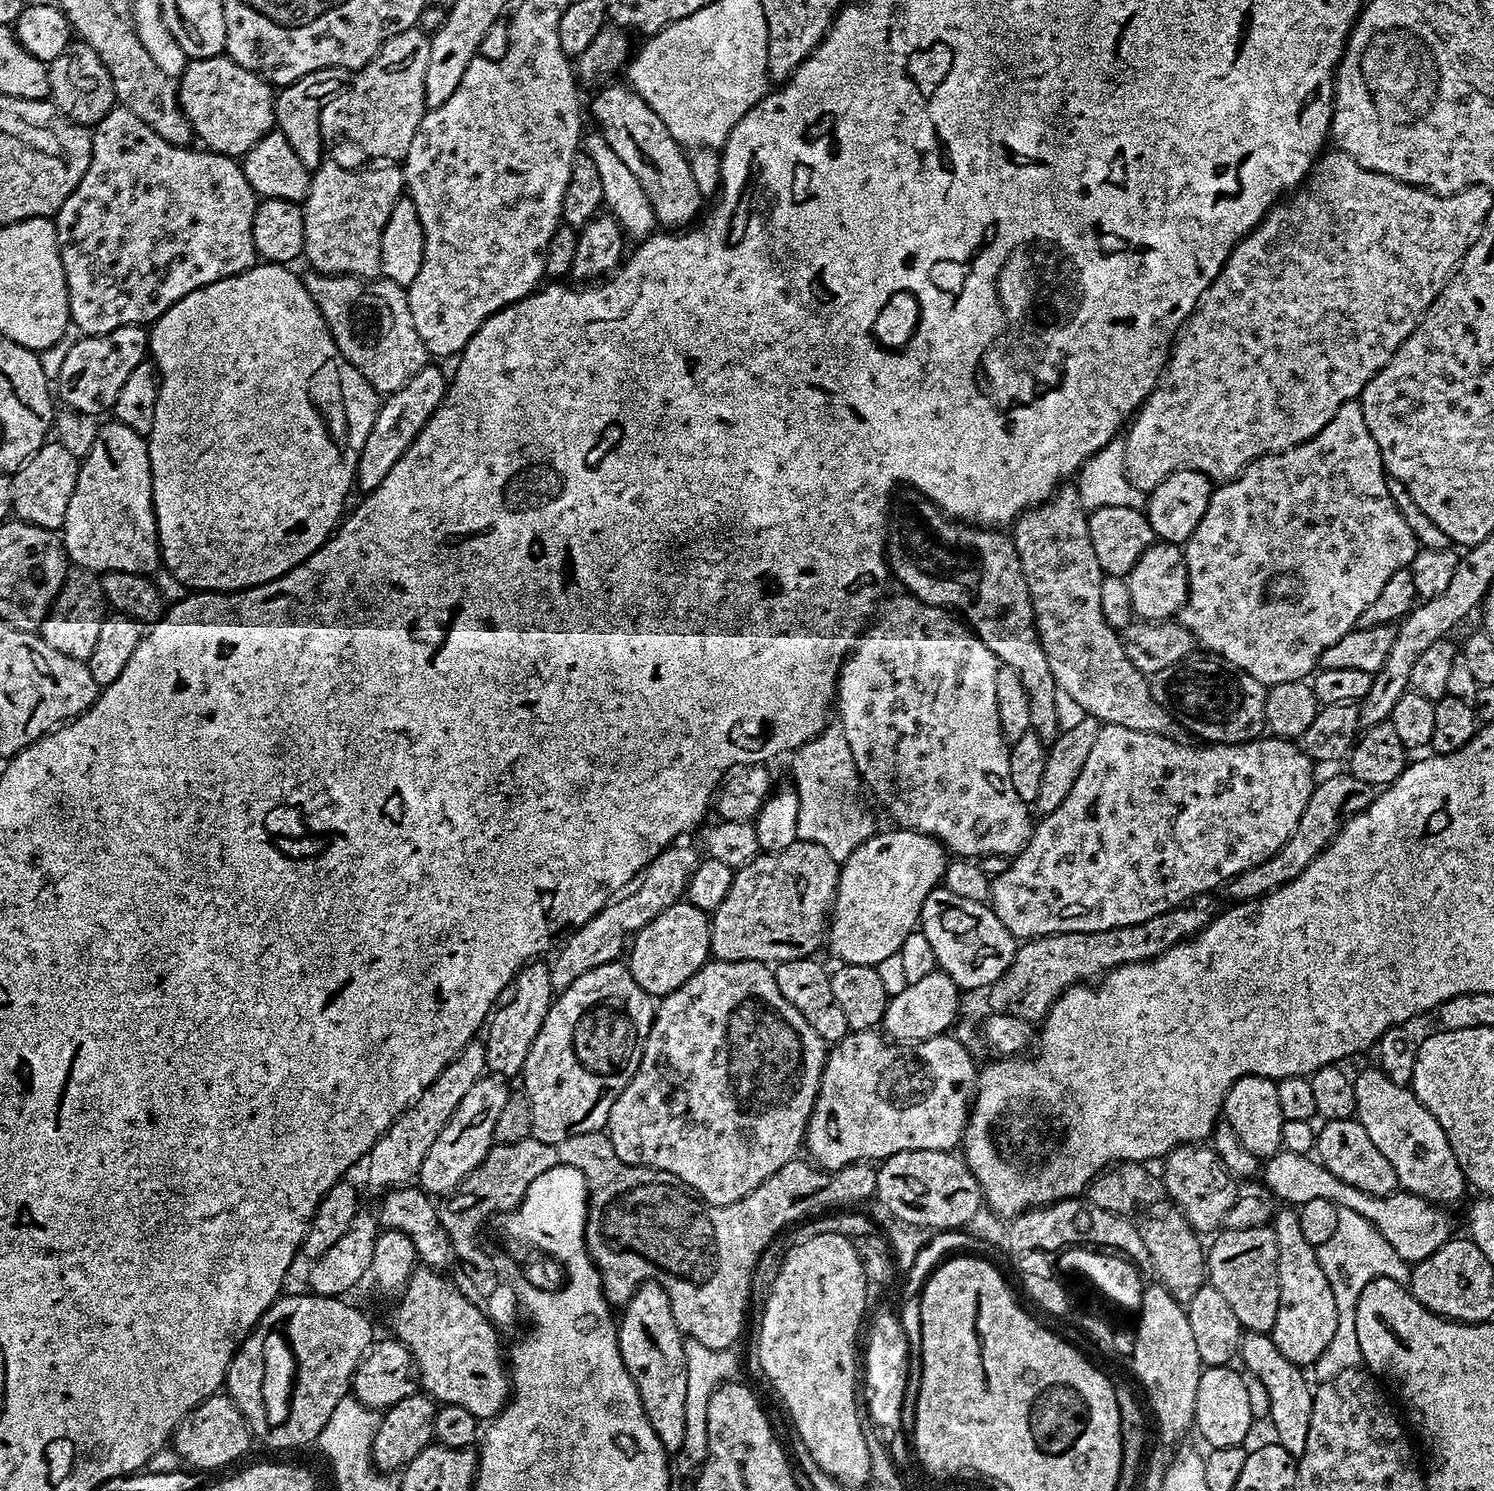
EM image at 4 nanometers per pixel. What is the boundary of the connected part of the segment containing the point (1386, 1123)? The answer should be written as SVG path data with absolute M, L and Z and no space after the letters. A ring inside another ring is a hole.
M1376 1066L1366 1069L1361 1076L1357 1075L1355 1082L1355 1119L1359 1120L1366 1134L1370 1134L1374 1146L1382 1150L1390 1166L1394 1166L1400 1188L1437 1206L1443 1205L1443 1200L1462 1199L1466 1189L1464 1171L1454 1158L1454 1150L1450 1150L1442 1126L1438 1126L1434 1114L1417 1100L1411 1087L1390 1082L1390 1078L1386 1078Z

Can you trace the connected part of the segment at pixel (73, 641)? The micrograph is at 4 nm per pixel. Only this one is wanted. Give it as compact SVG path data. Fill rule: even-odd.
M72 566L69 567L68 578L56 595L56 600L38 629L38 634L46 642L46 646L58 650L58 654L66 654L66 658L87 662L90 654L94 654L98 634L102 631L102 622L109 612L108 599L104 596L97 573L88 568Z

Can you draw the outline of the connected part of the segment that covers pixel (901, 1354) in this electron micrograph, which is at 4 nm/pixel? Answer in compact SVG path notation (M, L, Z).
M882 1310L872 1322L866 1346L866 1358L862 1368L866 1376L862 1378L862 1394L866 1396L868 1410L873 1422L886 1430L890 1439L889 1454L893 1461L900 1462L905 1454L904 1438L899 1433L902 1424L902 1410L908 1388L908 1355L910 1349L905 1332L901 1328L899 1315L895 1311Z

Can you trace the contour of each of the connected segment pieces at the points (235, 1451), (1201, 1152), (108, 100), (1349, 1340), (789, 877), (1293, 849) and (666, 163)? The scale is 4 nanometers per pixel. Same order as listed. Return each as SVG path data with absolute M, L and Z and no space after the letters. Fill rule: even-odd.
M217 1394L202 1401L193 1412L189 1412L170 1437L171 1447L181 1458L185 1465L193 1464L196 1468L220 1468L223 1464L232 1464L248 1448L250 1429L247 1420L236 1407L232 1397L227 1394Z
M1181 1146L1175 1152L1169 1152L1163 1164L1162 1179L1167 1199L1176 1203L1173 1205L1197 1234L1215 1233L1223 1225L1226 1214L1230 1206L1234 1206L1238 1195L1237 1181L1220 1161L1215 1148Z
M70 42L58 58L47 65L48 90L51 103L57 110L74 121L75 124L95 126L106 114L111 112L117 103L112 79L102 62L94 54L94 50L83 42Z
M1346 1208L1340 1209L1338 1226L1334 1229L1333 1236L1318 1251L1320 1254L1320 1265L1326 1274L1326 1282L1330 1282L1330 1290L1334 1290L1334 1302L1338 1306L1338 1330L1334 1330L1334 1338L1330 1342L1330 1346L1326 1346L1326 1350L1316 1359L1314 1365L1317 1381L1323 1382L1332 1380L1338 1374L1342 1374L1342 1370L1361 1367L1358 1330L1356 1329L1356 1307L1362 1290L1366 1290L1368 1283L1371 1280L1377 1280L1379 1276L1385 1276L1391 1280L1399 1280L1401 1282L1407 1281L1410 1275L1410 1265L1408 1261L1398 1258L1394 1246L1390 1246L1390 1242L1386 1242L1386 1238L1382 1238L1382 1234L1378 1234L1376 1227L1370 1222L1366 1222L1366 1218L1362 1218L1362 1214L1356 1214L1354 1210Z
M796 839L788 848L781 848L779 852L761 851L760 855L754 857L751 862L735 869L732 873L732 881L730 882L730 890L726 890L726 898L722 898L722 902L716 907L715 912L710 916L710 934L709 953L715 959L725 960L726 962L742 962L749 960L750 962L758 962L775 966L782 962L790 962L791 960L803 960L812 958L817 955L816 951L822 948L826 940L826 917L829 915L832 902L836 896L836 883L840 881L840 864L830 856L830 851L825 847L818 845L816 842Z
M1344 770L1337 776L1326 777L1321 784L1319 781L1313 787L1310 802L1306 802L1306 810L1302 810L1302 818L1298 818L1294 834L1290 834L1287 842L1273 856L1266 858L1266 862L1258 862L1258 866L1250 866L1250 870L1240 873L1239 876L1233 876L1223 885L1222 892L1225 892L1232 902L1259 900L1260 897L1273 892L1275 888L1280 888L1283 884L1298 878L1298 874L1302 874L1306 866L1310 866L1312 859L1328 847L1340 830L1342 821L1368 808L1376 795L1378 792L1373 785L1354 778Z
M627 85L608 86L593 98L590 112L602 128L603 138L615 156L621 158L630 174L638 179L661 227L684 228L701 215L704 197L691 173L689 157L670 134L662 118L640 95Z

